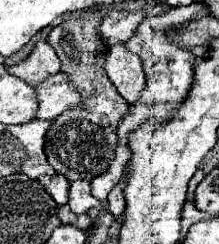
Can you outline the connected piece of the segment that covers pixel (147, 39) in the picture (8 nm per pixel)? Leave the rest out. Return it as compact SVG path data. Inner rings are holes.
M142 22L138 32L126 42L128 50L136 52L142 62L144 62L144 70L146 70L146 80L148 80L148 86L140 98L140 102L132 104L130 106L130 114L124 116L124 120L120 120L120 126L118 126L118 150L116 150L116 158L112 160L112 166L108 168L108 174L102 174L100 178L94 178L92 180L92 196L98 198L100 202L106 202L110 190L118 184L120 176L122 176L122 168L124 164L130 160L130 140L128 140L128 134L132 134L134 130L138 130L142 126L142 122L146 122L148 118L154 118L154 124L158 126L164 126L168 122L168 118L172 118L172 114L176 112L176 108L186 100L188 96L188 90L192 86L192 80L194 80L194 66L196 66L196 56L188 50L188 48L182 48L182 46L176 46L172 42L166 42L166 28L160 28L160 30L154 30L150 28L148 22ZM146 104L152 104L156 108L146 108Z

